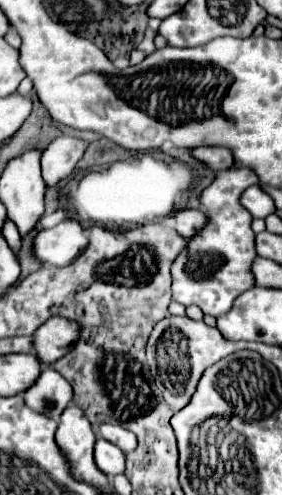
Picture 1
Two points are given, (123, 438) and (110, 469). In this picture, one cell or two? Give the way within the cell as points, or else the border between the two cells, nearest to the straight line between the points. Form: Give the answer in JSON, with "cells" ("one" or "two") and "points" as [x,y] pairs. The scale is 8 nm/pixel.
{"cells":"two","points":[[100,436],[107,439],[107,441],[110,441],[111,443],[117,445],[117,447],[119,447],[119,449],[126,456]]}

